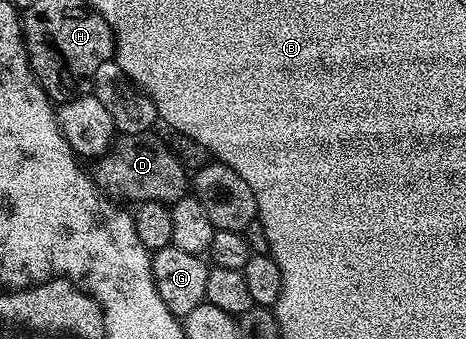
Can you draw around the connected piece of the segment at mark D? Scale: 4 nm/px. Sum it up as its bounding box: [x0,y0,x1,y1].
[97,135,188,203]

